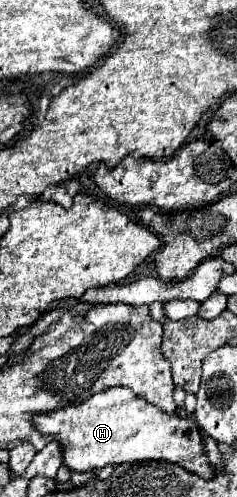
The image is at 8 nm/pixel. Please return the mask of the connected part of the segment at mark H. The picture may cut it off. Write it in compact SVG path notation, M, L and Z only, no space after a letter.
M106 388L78 406L34 414L32 424L42 436L60 444L62 464L68 466L70 472L96 472L108 464L138 460L166 460L200 478L212 478L214 474L204 458L198 428L176 414L170 416L156 406L146 404L142 398L134 396L134 392L130 394L128 388Z

